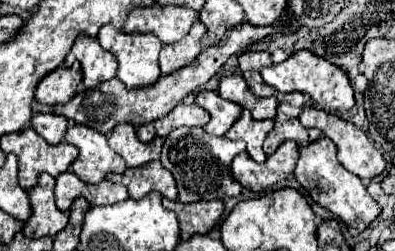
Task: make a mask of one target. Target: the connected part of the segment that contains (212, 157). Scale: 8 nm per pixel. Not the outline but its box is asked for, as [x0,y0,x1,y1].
[161,127,245,203]

